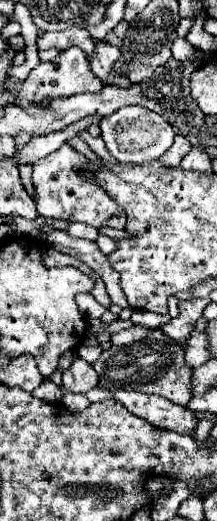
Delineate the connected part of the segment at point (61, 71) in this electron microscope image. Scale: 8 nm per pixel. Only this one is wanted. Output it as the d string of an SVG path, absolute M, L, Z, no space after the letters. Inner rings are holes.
M71 46L67 50L63 50L55 60L51 62L41 62L37 68L31 70L29 78L25 80L23 88L21 88L21 98L29 100L29 102L39 102L41 98L69 98L81 92L99 92L103 90L103 82L99 82L99 78L95 78L95 74L91 74L89 68L89 60L85 58L83 50L79 46Z

